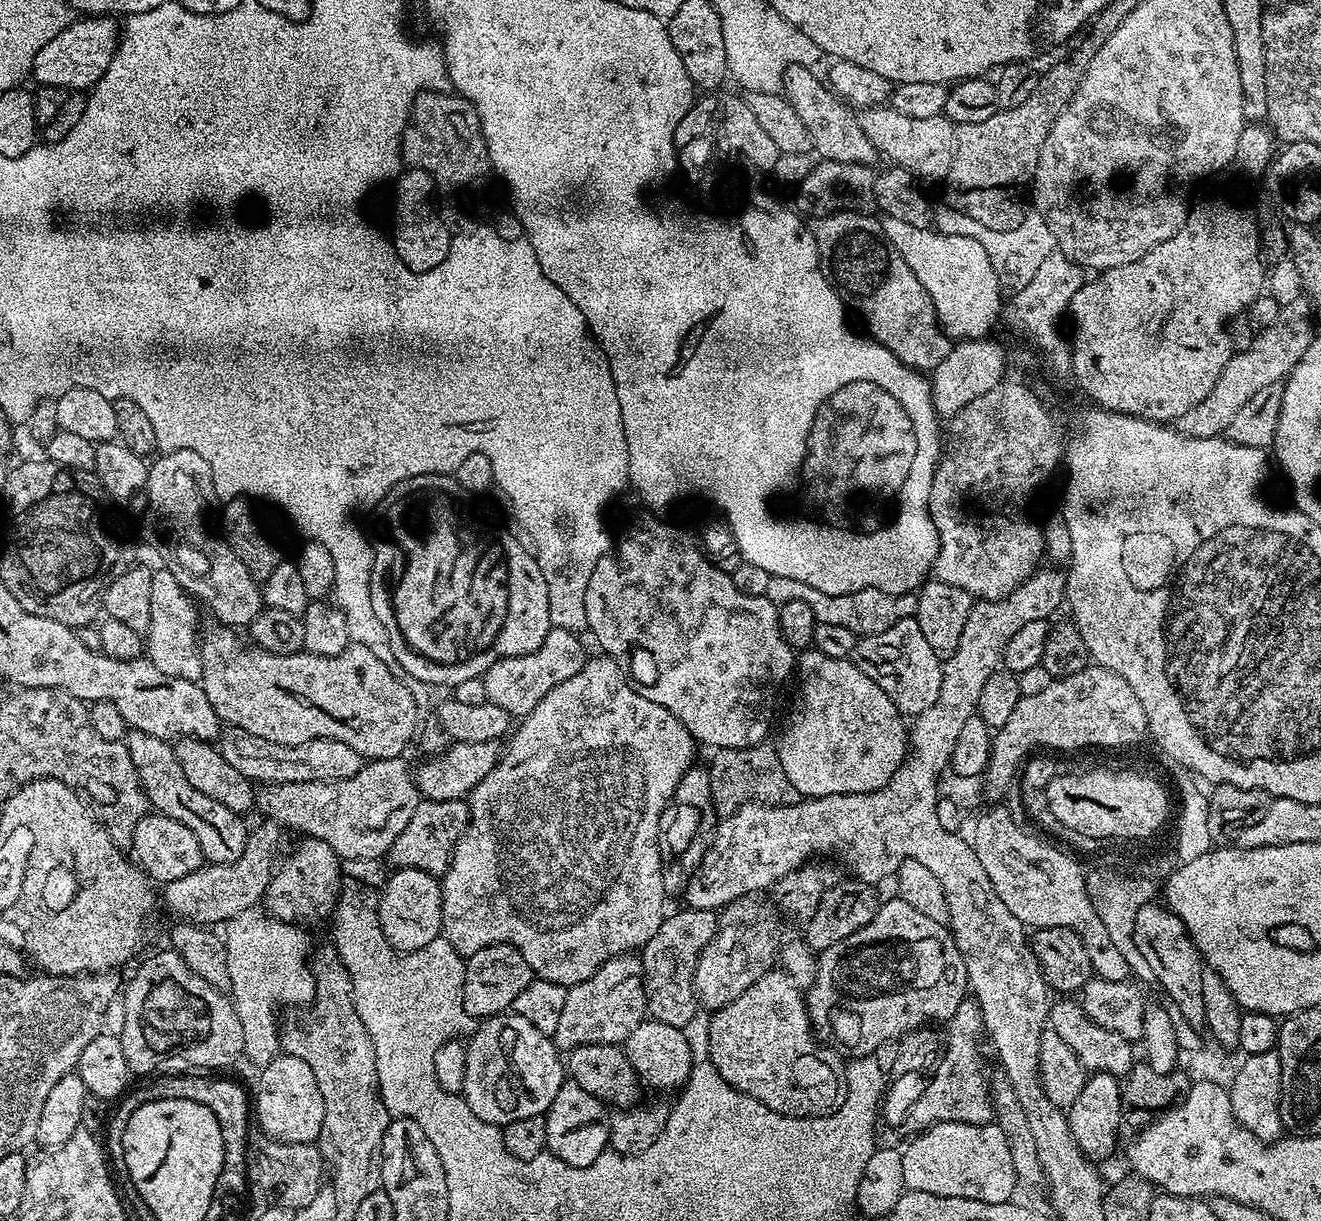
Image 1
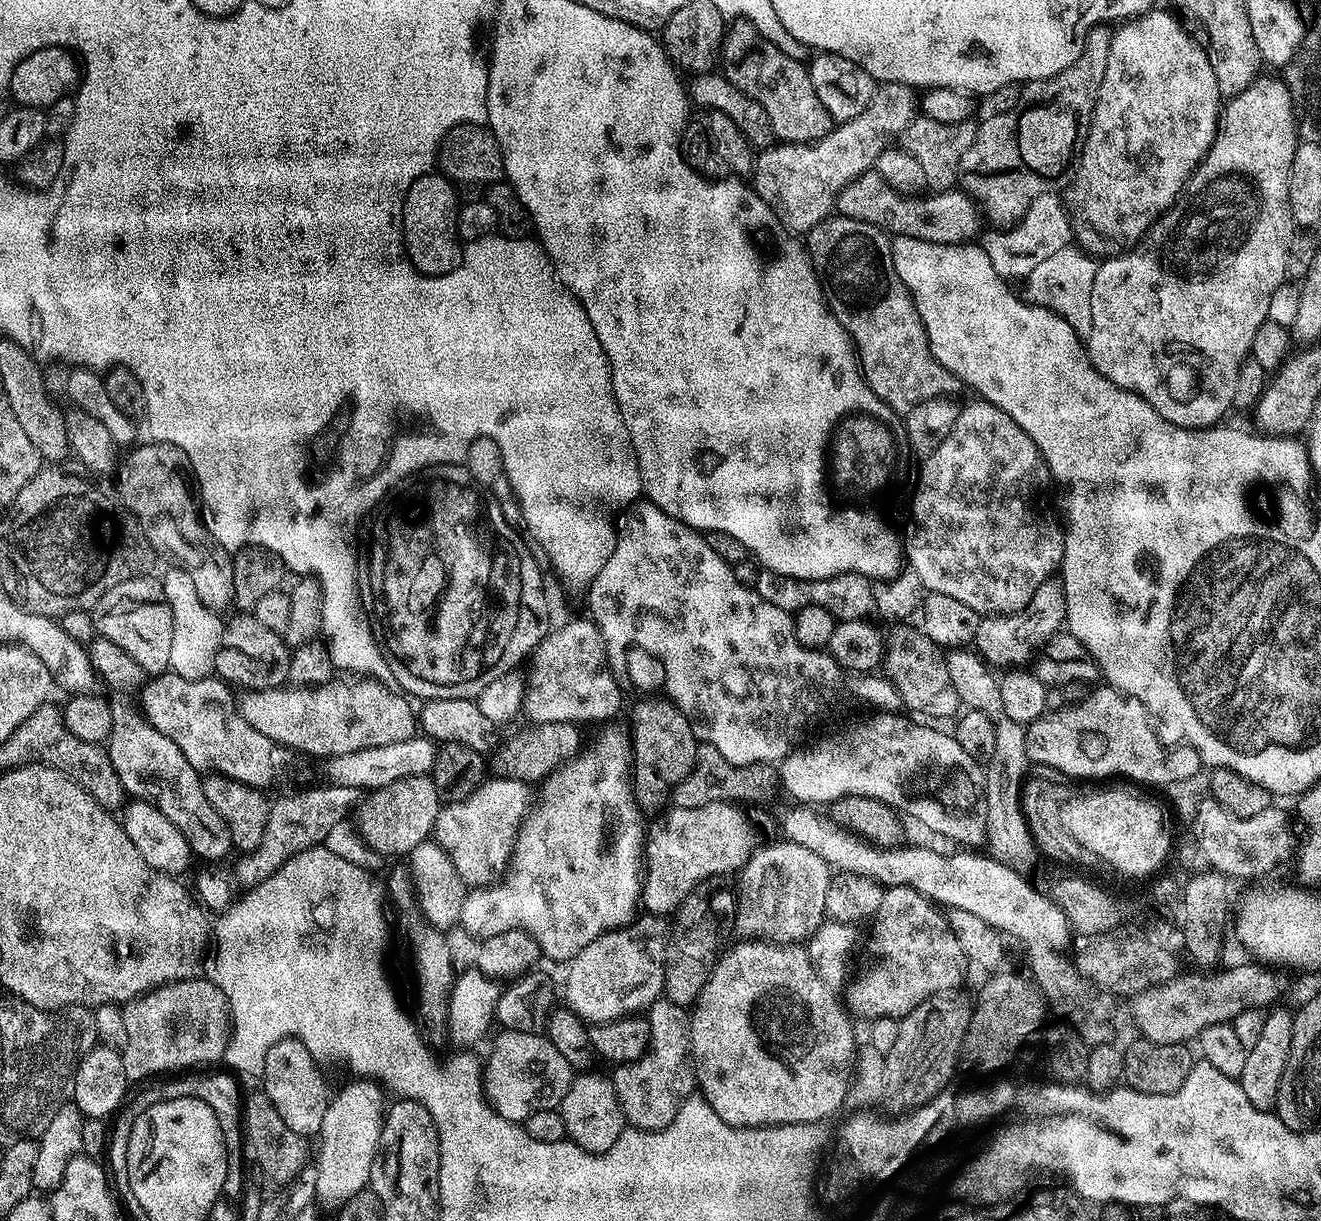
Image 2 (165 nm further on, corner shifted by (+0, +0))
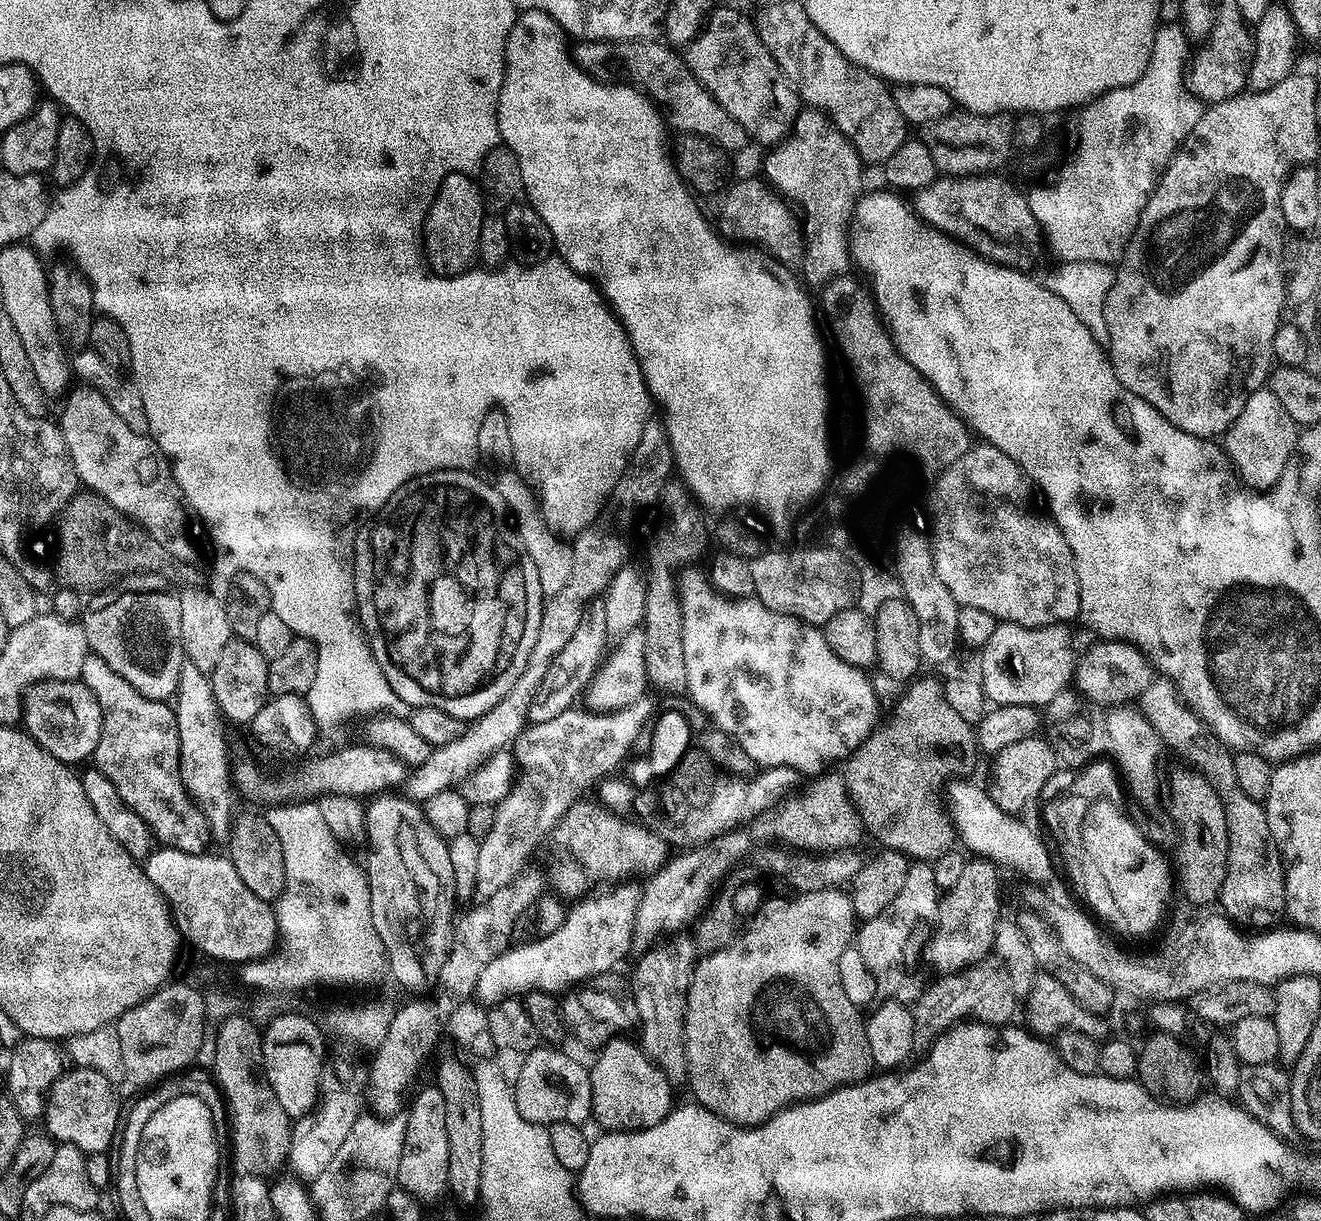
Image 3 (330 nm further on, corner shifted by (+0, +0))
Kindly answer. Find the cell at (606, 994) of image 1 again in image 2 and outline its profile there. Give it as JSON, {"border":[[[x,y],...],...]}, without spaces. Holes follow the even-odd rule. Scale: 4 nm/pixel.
{"border":[[[652,913],[639,915],[629,925],[604,932],[569,961],[565,1005],[588,1024],[608,1023],[647,1009],[665,991],[669,944],[667,921]]]}

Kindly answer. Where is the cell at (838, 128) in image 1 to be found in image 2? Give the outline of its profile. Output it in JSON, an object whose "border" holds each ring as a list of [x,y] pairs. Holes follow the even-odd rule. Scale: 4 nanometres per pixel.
{"border":[[[733,20],[727,25],[722,45],[722,75],[766,110],[777,141],[810,144],[821,140],[834,127],[832,115],[818,102],[818,94],[814,94],[807,67],[778,50],[748,20]]]}

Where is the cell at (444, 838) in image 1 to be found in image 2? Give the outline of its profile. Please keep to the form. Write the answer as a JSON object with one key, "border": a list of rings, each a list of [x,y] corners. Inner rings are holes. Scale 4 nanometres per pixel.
{"border":[[[491,779],[478,785],[469,796],[453,804],[445,803],[440,809],[438,843],[469,889],[489,887],[508,871],[520,823],[530,808],[530,788],[524,781]]]}

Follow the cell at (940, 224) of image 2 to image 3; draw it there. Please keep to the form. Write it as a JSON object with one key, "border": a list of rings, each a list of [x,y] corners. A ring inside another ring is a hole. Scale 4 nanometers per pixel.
{"border":[[[973,174],[959,178],[938,178],[915,193],[914,211],[924,223],[1006,268],[1031,269],[1036,260],[1036,243],[1042,233],[1028,205],[1028,197],[1000,174]]]}

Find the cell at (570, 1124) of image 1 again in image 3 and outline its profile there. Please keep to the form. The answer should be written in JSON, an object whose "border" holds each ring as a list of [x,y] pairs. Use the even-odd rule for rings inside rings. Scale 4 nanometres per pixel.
{"border":[[[628,1038],[608,1041],[599,1049],[597,1058],[590,1064],[590,1086],[592,1087],[593,1121],[601,1124],[601,1129],[609,1132],[635,1132],[641,1128],[658,1126],[672,1111],[673,1087],[665,1079],[664,1073],[657,1068],[639,1043],[632,1044]]]}

